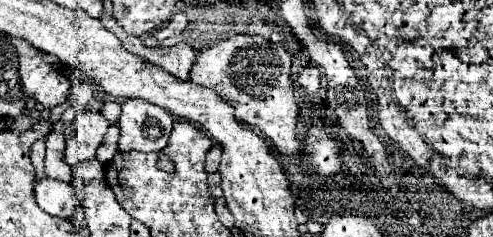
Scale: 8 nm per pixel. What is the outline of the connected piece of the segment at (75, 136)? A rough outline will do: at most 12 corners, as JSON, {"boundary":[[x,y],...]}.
{"boundary":[[78,111],[66,129],[70,167],[92,161],[108,131],[98,111]]}

